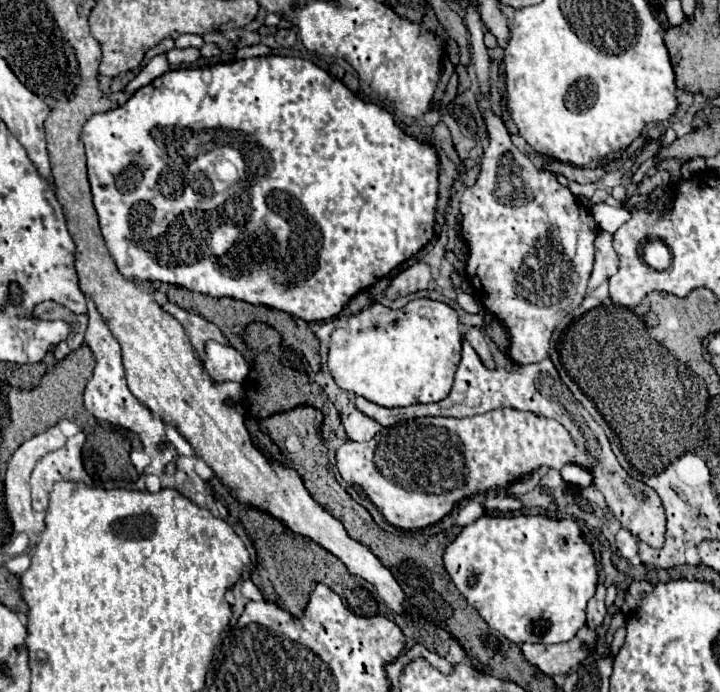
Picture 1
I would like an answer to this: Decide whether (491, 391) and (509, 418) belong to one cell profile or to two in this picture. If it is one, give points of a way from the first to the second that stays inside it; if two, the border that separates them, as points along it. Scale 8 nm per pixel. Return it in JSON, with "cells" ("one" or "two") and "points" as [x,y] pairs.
{"cells":"two","points":[[443,417],[472,417],[485,414],[490,412],[490,410],[510,407],[553,418],[563,426]]}

